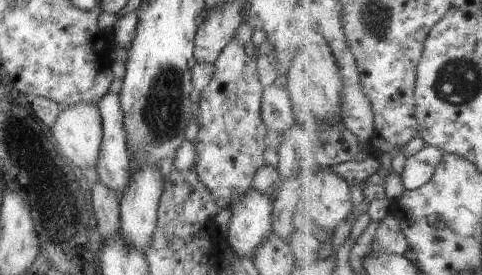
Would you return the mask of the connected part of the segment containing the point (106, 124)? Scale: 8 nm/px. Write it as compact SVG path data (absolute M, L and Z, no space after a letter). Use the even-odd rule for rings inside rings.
M108 93L97 103L102 121L102 143L95 169L99 182L121 196L130 181L129 155L125 147L126 133L122 127L122 109L118 97Z

